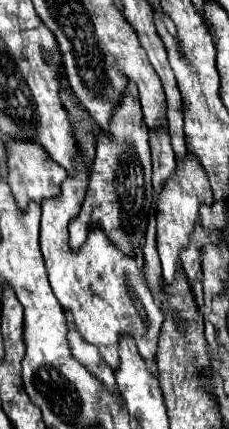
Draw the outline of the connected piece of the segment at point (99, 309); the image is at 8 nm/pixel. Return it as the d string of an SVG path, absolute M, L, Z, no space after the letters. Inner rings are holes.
M60 64L60 98L62 98L62 106L66 110L66 114L70 116L70 124L76 126L74 128L74 136L78 138L78 150L82 150L84 154L78 154L78 174L68 174L66 182L62 182L62 192L58 194L58 198L48 198L46 202L42 202L42 222L40 222L40 250L44 254L46 260L46 270L48 270L48 278L50 278L50 286L58 298L58 302L68 308L74 316L74 322L80 330L80 334L84 336L84 340L88 340L90 344L94 344L102 358L106 360L106 364L110 368L118 368L118 338L122 334L130 334L136 340L138 352L142 354L144 360L154 360L156 354L156 344L158 344L158 334L164 322L164 314L160 310L160 306L154 302L150 288L144 282L142 276L142 268L136 264L134 258L126 258L126 254L122 254L116 246L110 246L110 242L106 242L106 234L102 234L102 230L94 230L94 234L90 234L90 238L86 238L82 250L70 250L68 225L70 220L78 214L81 209L86 194L86 184L88 184L88 172L92 168L92 158L94 158L94 146L96 146L96 138L94 138L94 120L90 118L90 114L84 110L84 106L74 98L68 82L66 82L66 74L64 68ZM130 276L130 282L136 290L136 294L142 298L144 310L148 314L148 326L144 326L138 310L134 308L134 304L130 302L124 278Z

